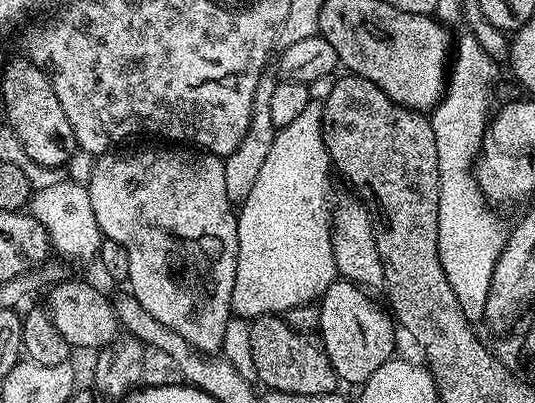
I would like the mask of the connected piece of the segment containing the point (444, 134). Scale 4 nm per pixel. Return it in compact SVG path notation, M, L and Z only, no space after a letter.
M470 33L458 36L449 63L449 78L442 99L430 112L433 137L437 137L437 169L439 170L439 256L449 277L449 285L461 301L461 309L472 325L483 319L489 281L497 257L507 244L508 232L494 215L492 204L483 196L475 180L475 160L483 143L483 132L489 122L491 86L499 75L500 64L481 49Z

